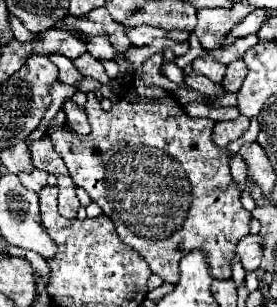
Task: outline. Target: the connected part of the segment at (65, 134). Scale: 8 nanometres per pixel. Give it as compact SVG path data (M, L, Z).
M168 38L154 40L148 46L130 48L130 54L124 54L126 60L132 64L132 84L124 88L120 100L112 104L112 110L102 110L100 100L94 94L88 94L86 114L92 126L88 136L78 136L64 126L56 126L48 130L48 136L54 142L54 148L66 162L72 182L78 188L84 188L92 202L96 202L102 212L114 222L118 236L122 242L130 244L150 266L154 274L158 274L164 282L176 284L178 282L178 262L184 254L194 250L202 250L206 254L208 266L214 278L230 278L230 258L234 256L236 242L250 232L250 212L242 208L240 190L230 176L230 158L226 148L212 146L212 128L214 120L210 118L192 118L184 112L174 96L166 90L156 86L144 86L138 76L142 74L142 64L156 52L162 52L166 46L174 50L176 56L188 52L188 42L168 42Z

